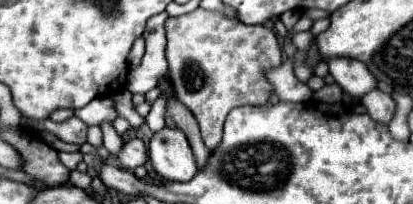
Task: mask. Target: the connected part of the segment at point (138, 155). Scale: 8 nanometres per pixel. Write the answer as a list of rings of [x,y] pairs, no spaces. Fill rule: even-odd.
[[[130,139],[128,143],[122,145],[120,153],[116,155],[120,167],[134,171],[136,167],[146,163],[146,145],[142,139]]]

